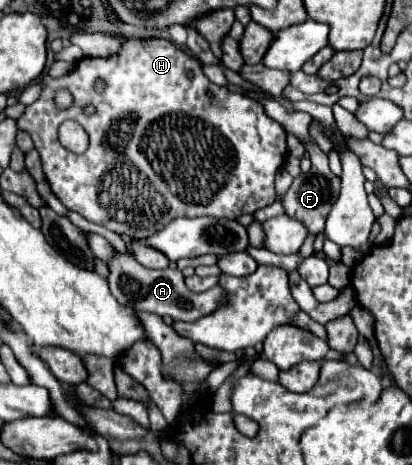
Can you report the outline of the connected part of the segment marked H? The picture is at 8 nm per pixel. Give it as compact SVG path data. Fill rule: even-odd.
M126 39L116 55L110 55L110 57L82 57L78 61L78 65L70 73L66 73L64 77L58 77L58 79L54 79L50 75L44 75L42 77L42 93L40 93L38 101L34 101L30 107L26 107L22 117L16 119L16 125L18 125L18 129L26 131L32 137L34 147L40 153L42 169L44 169L44 175L46 175L46 179L50 183L52 193L70 211L76 211L82 217L86 217L88 221L104 225L110 231L114 231L118 235L128 235L132 239L146 239L146 235L154 235L154 231L160 231L162 227L166 227L166 223L170 223L176 217L202 217L202 215L208 215L208 217L236 219L236 217L240 217L244 213L254 213L254 211L258 211L262 207L272 205L274 199L276 199L274 175L282 167L284 157L286 157L286 133L276 121L272 121L264 113L264 109L262 109L262 105L258 105L258 101L250 99L246 95L240 95L240 93L230 93L224 87L218 87L218 85L210 83L206 79L204 71L202 71L202 65L190 53L186 53L184 49L176 47L174 43L170 43L166 39ZM186 71L192 71L192 79L186 75ZM98 81L104 83L104 91L96 91L96 83ZM62 87L68 89L74 95L74 105L70 109L66 109L66 111L62 111L62 109L58 109L54 105L54 91L62 89ZM86 105L94 105L96 113L86 115L84 113ZM66 119L78 121L84 127L84 131L88 133L90 145L88 145L86 153L76 155L76 153L64 149L58 143L58 127Z

